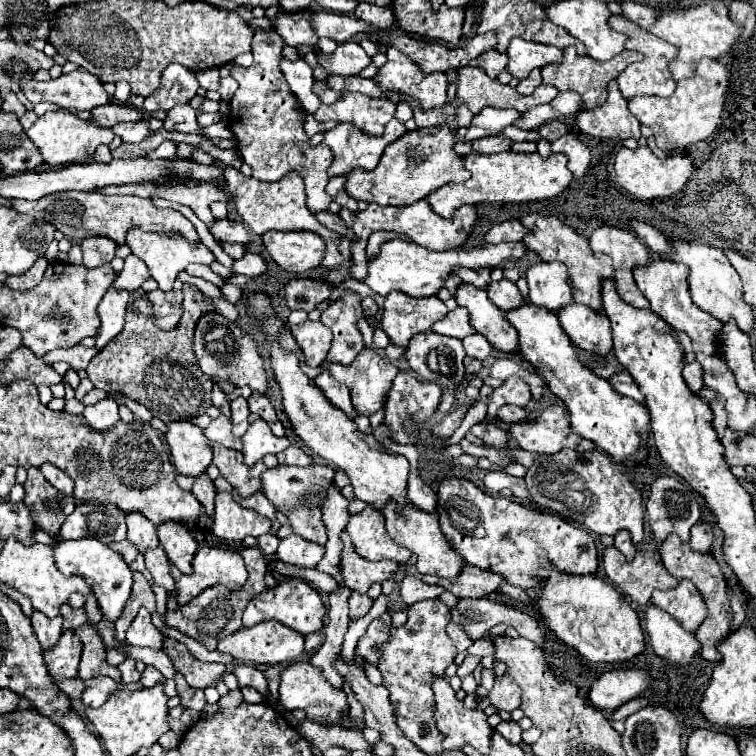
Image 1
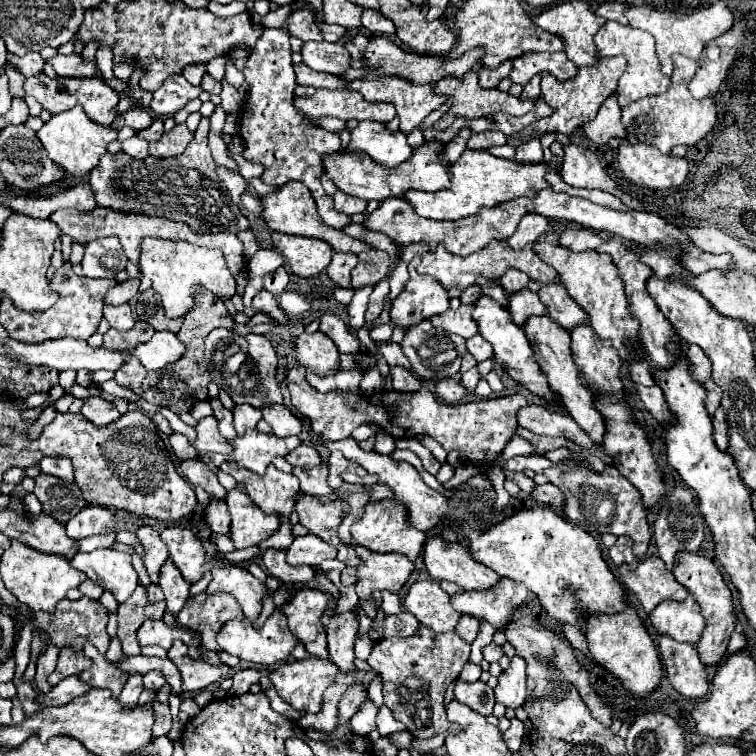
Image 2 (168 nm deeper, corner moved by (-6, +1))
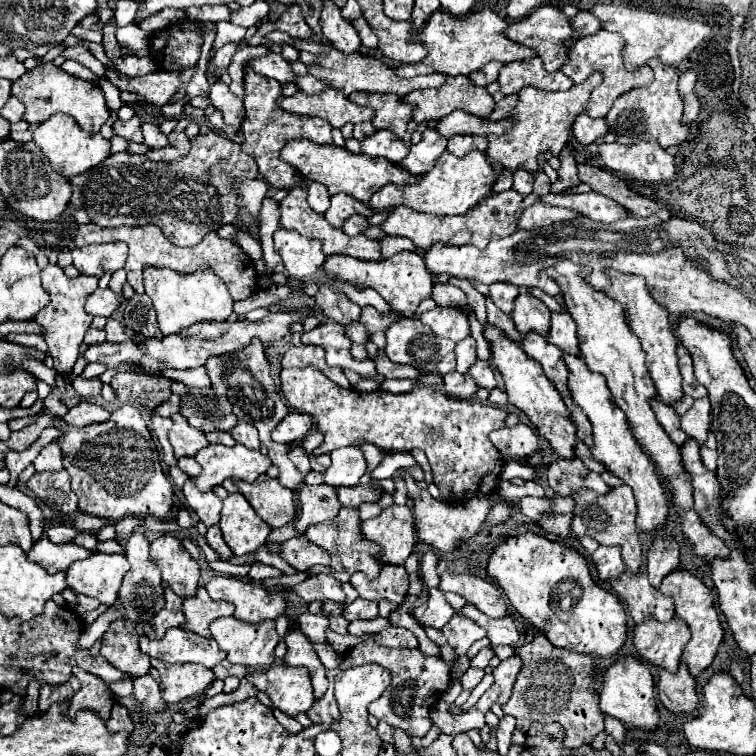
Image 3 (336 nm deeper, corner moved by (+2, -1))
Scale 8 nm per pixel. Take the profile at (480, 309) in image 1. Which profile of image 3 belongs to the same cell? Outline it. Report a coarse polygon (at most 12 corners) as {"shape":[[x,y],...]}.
{"shape":[[490,324],[508,402],[550,448],[576,458],[576,424],[540,364]]}

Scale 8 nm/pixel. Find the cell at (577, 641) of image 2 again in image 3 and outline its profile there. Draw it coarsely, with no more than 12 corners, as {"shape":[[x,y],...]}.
{"shape":[[606,716],[606,734],[622,746],[626,728],[612,716]]}

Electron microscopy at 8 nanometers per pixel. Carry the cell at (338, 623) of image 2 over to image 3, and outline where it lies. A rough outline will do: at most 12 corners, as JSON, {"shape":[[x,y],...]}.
{"shape":[[304,612],[298,628],[312,642],[326,642],[328,618]]}

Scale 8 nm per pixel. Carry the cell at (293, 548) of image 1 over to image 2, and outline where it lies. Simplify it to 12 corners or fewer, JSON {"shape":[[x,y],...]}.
{"shape":[[314,534],[288,548],[290,566],[318,566],[336,550]]}

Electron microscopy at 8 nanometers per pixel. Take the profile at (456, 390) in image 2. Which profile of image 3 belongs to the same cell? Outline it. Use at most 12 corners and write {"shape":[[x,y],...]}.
{"shape":[[454,370],[444,376],[452,398],[472,398],[478,384],[470,374]]}

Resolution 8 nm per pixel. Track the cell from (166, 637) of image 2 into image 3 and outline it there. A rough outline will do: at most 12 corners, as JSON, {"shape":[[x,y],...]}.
{"shape":[[184,628],[162,640],[142,636],[140,650],[170,664],[196,662],[210,670],[226,658],[216,640]]}

